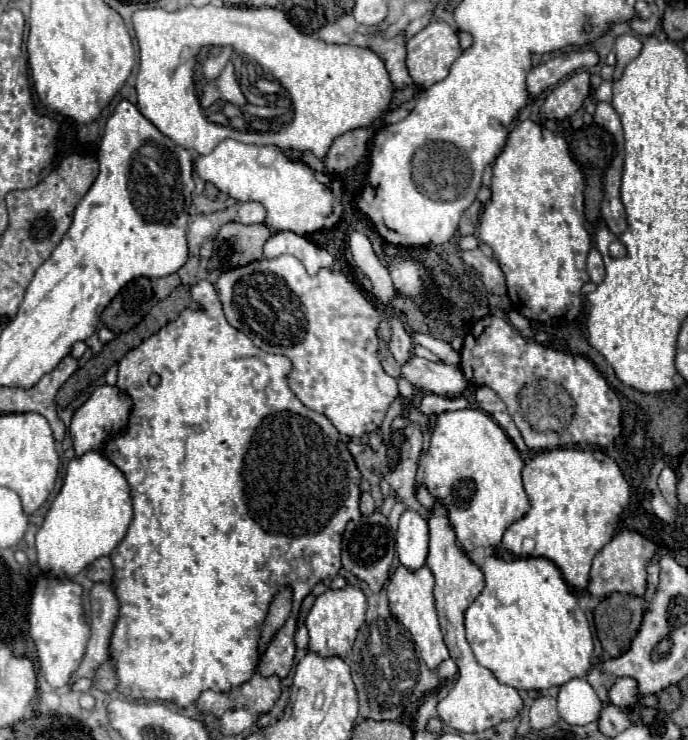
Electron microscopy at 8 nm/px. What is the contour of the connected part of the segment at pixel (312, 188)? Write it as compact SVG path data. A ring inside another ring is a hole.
M227 138L211 154L195 156L193 172L201 180L215 184L221 192L229 194L239 202L249 202L249 200L261 202L267 208L265 224L269 224L273 232L291 230L301 236L311 234L315 230L335 226L343 214L341 178L325 174L325 182L323 182L319 172L315 172L301 160L299 162L289 160L275 146L253 146Z

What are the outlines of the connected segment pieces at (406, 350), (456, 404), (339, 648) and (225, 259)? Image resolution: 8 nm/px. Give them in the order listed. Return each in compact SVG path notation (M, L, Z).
M391 318L391 328L393 328L393 334L391 334L389 348L391 348L391 354L397 360L397 364L403 366L413 354L411 352L413 350L413 342L409 338L409 332L405 330L405 324L399 318Z
M427 394L419 408L421 408L421 412L433 416L433 414L439 414L439 412L445 412L445 410L469 408L469 402L463 396L459 396L459 398L443 398L443 396L437 396L437 394Z
M347 584L343 590L327 590L325 594L315 598L315 604L305 620L305 626L309 630L309 646L307 650L329 658L329 656L339 656L339 658L347 658L347 654L351 652L351 646L355 642L357 630L365 620L365 610L367 610L367 598L365 594Z
M229 222L221 226L215 238L215 250L209 258L209 272L227 272L227 268L239 268L251 264L251 260L263 258L263 244L273 236L265 224L237 224Z

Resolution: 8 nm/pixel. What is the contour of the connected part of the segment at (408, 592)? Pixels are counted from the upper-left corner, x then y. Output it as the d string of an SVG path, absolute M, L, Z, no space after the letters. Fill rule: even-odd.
M399 566L387 584L391 612L411 632L411 636L423 656L423 662L431 670L435 670L443 660L449 658L449 652L447 652L447 646L443 642L443 634L439 628L439 620L437 620L437 610L435 610L435 600L433 600L433 584L435 584L435 578L427 566L423 566L417 572L409 572L407 568Z

